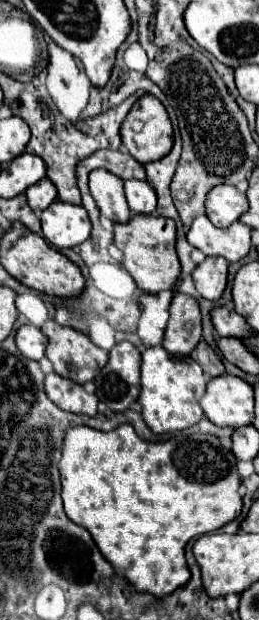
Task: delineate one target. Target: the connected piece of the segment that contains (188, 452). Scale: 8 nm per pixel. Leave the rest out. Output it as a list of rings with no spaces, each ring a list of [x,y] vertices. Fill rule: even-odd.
[[[121,425],[109,433],[103,433],[103,431],[97,431],[97,429],[91,429],[91,427],[71,427],[65,435],[65,441],[63,441],[63,457],[59,461],[59,473],[61,473],[61,485],[63,485],[63,491],[61,491],[61,497],[63,497],[63,505],[65,505],[65,513],[67,517],[85,527],[93,541],[97,543],[99,551],[103,553],[103,557],[113,565],[115,571],[121,571],[125,575],[127,581],[131,581],[137,591],[141,593],[151,593],[155,595],[157,599],[173,593],[177,587],[183,587],[187,581],[189,581],[189,569],[187,569],[187,561],[185,561],[185,545],[189,539],[197,537],[197,535],[205,535],[205,533],[211,533],[211,531],[217,531],[221,529],[223,525],[227,525],[229,521],[233,521],[235,517],[241,515],[241,507],[243,507],[243,501],[241,501],[241,495],[239,495],[239,485],[241,485],[241,479],[237,475],[237,459],[233,457],[231,451],[223,449],[219,445],[219,439],[213,437],[213,435],[199,435],[199,433],[193,433],[193,435],[187,435],[183,439],[169,439],[169,441],[161,441],[161,443],[147,443],[143,439],[137,437],[135,429],[131,425]]]

